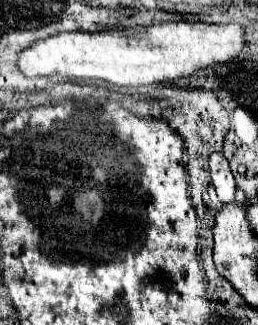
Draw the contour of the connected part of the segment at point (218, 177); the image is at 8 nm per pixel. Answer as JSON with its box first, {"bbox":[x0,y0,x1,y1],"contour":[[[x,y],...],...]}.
{"bbox":[209,151,235,203],"contour":[[[215,151],[209,155],[209,167],[211,167],[211,179],[217,189],[217,197],[221,203],[235,199],[235,179],[231,173],[231,167],[223,155],[223,151]]]}

